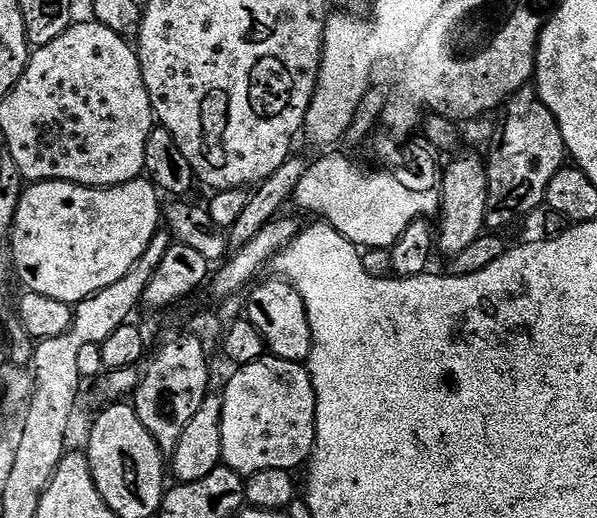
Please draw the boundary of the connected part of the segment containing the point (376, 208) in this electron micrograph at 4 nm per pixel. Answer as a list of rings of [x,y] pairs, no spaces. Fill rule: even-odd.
[[[328,156],[317,164],[309,163],[305,176],[298,182],[294,200],[306,211],[313,212],[316,215],[313,217],[337,228],[355,245],[368,244],[372,250],[384,244],[384,240],[392,240],[400,228],[406,228],[404,220],[416,212],[412,196],[408,196],[396,180],[388,180],[388,176],[375,176],[372,170],[359,168],[354,161],[339,160],[336,156]],[[392,196],[396,196],[396,200],[392,200]],[[388,204],[396,204],[396,212],[388,212]]]

